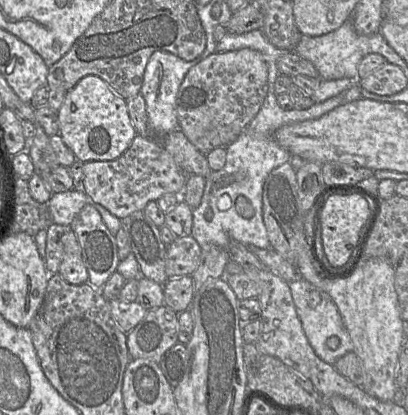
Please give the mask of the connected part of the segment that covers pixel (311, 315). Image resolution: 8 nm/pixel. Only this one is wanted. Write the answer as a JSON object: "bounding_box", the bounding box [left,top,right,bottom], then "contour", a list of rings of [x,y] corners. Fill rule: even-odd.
{"bounding_box":[289,277,353,365],"contour":[[[302,277],[290,282],[289,286],[294,305],[296,307],[296,312],[311,347],[321,360],[328,364],[334,365],[340,357],[353,350],[351,338],[343,323],[336,304],[326,293],[322,293],[321,302],[316,307],[311,307],[308,303],[308,295],[311,290],[316,288]],[[331,336],[336,336],[339,339],[339,346],[334,350],[330,349],[326,344],[326,340]]]}

